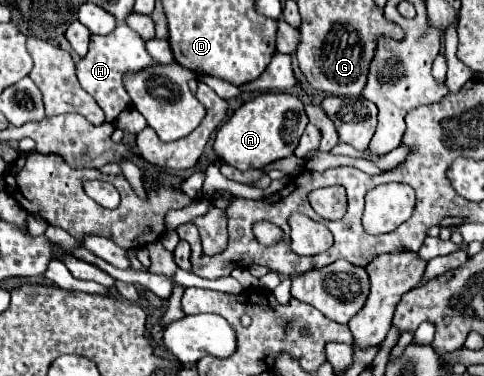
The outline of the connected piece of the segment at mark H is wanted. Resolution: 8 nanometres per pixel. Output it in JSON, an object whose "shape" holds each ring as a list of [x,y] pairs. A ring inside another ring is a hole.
{"shape":[[[119,23],[115,27],[115,31],[109,35],[105,35],[105,37],[93,35],[91,37],[89,53],[77,63],[77,79],[79,79],[81,87],[99,103],[99,107],[105,111],[107,121],[111,123],[123,109],[127,109],[131,105],[131,99],[121,83],[123,73],[139,71],[153,63],[155,61],[145,51],[145,41],[133,29],[129,29],[125,23]]]}

